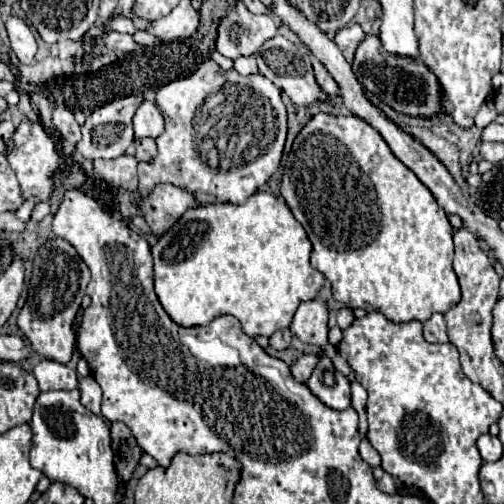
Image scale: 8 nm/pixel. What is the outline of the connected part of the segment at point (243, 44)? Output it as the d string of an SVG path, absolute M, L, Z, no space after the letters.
M237 2L235 10L227 14L219 24L217 50L237 60L239 56L257 54L265 40L277 34L277 24L267 14L253 14L243 2Z

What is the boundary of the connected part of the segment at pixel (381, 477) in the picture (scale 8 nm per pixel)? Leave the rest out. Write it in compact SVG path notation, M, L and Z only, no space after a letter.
M375 468L375 470L373 470L373 476L375 476L375 480L377 480L379 490L383 490L385 494L395 494L395 492L397 492L395 480L393 480L383 468Z

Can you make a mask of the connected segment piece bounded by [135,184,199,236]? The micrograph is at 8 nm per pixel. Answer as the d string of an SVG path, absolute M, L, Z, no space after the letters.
M157 184L147 198L135 200L135 204L141 208L143 218L151 226L155 236L161 236L167 232L189 208L199 206L195 196L191 192L185 192L183 188L177 188L173 184Z

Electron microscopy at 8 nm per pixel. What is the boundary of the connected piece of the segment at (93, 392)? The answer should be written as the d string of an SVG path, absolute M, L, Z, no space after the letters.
M93 376L81 378L79 380L79 390L81 390L81 404L91 410L93 414L99 414L99 406L101 406L101 388L95 382Z

